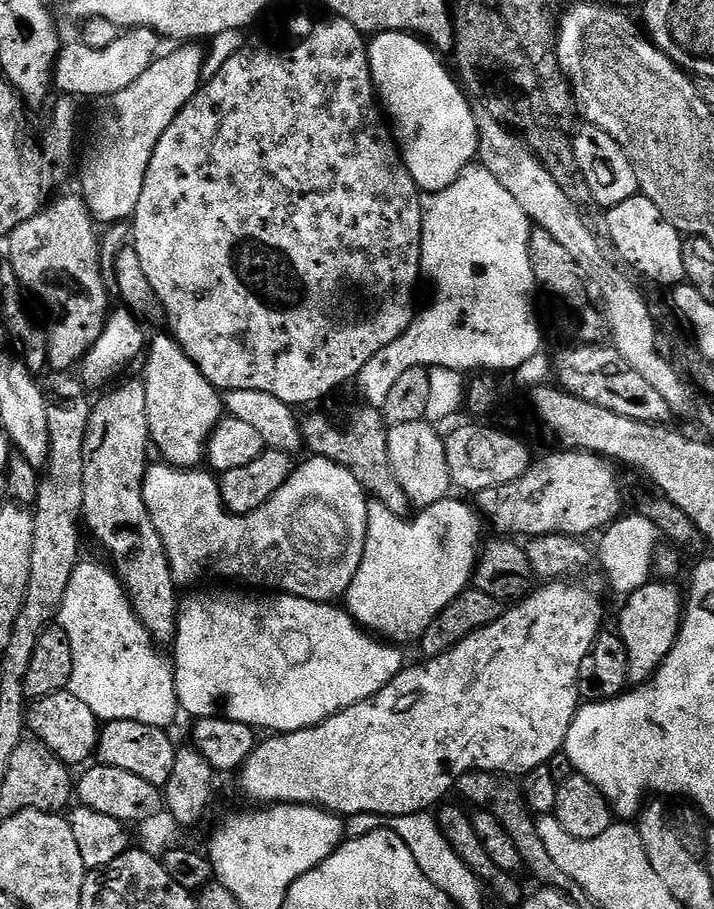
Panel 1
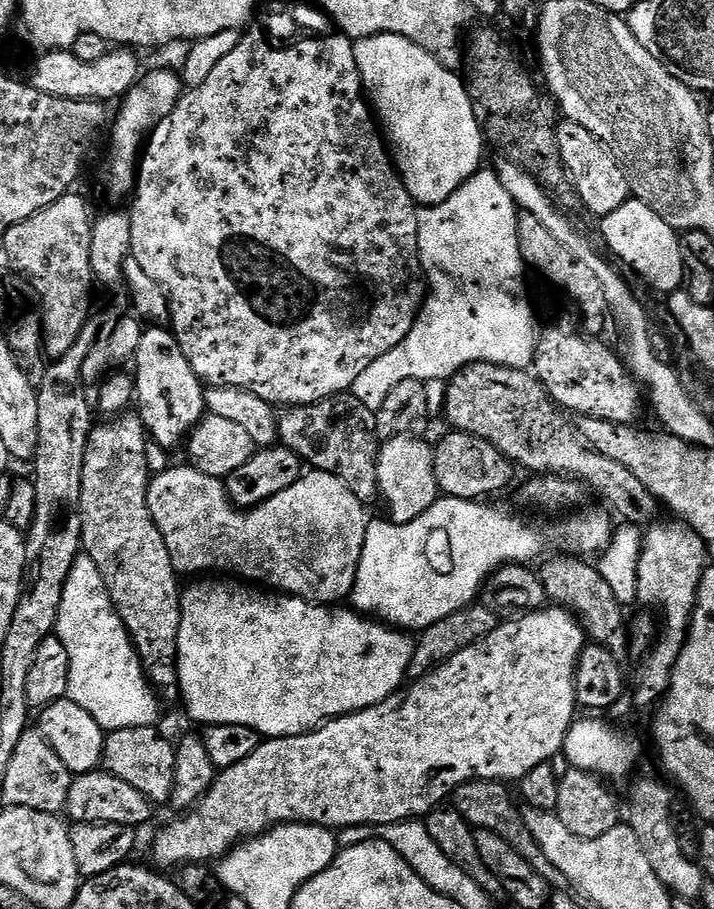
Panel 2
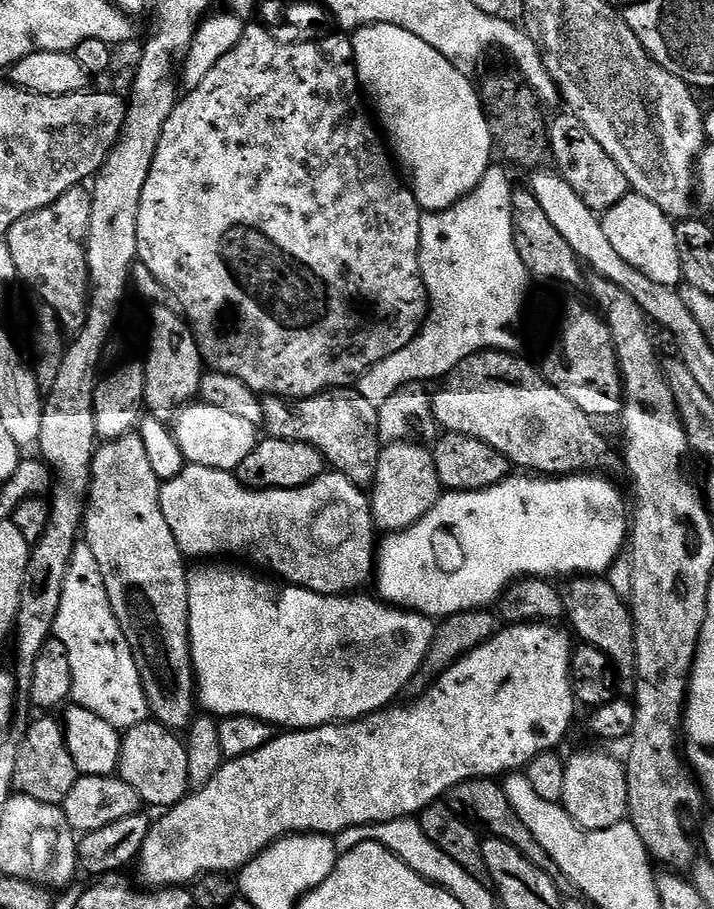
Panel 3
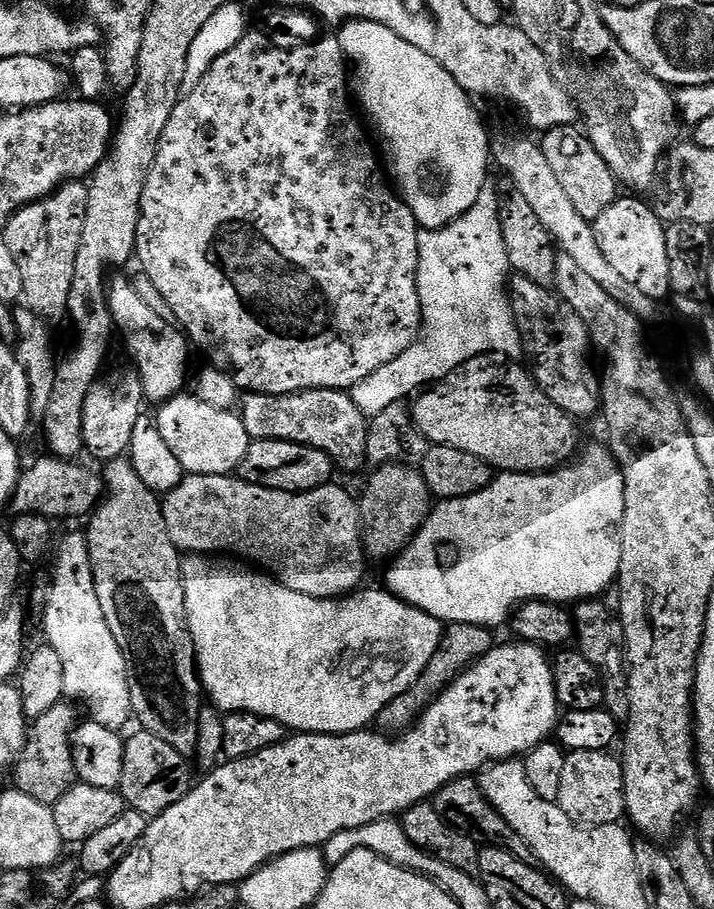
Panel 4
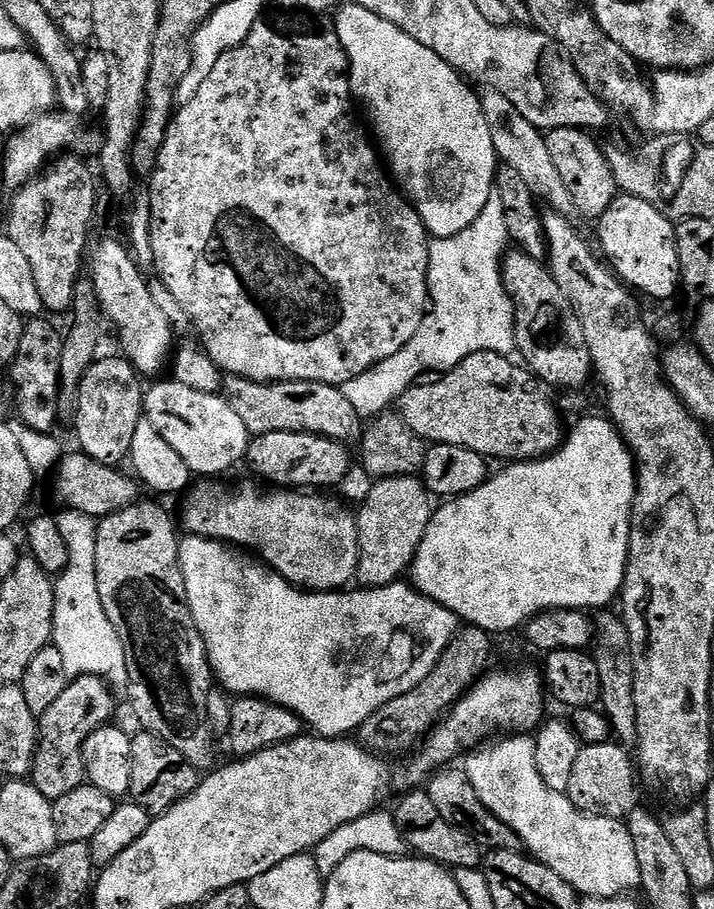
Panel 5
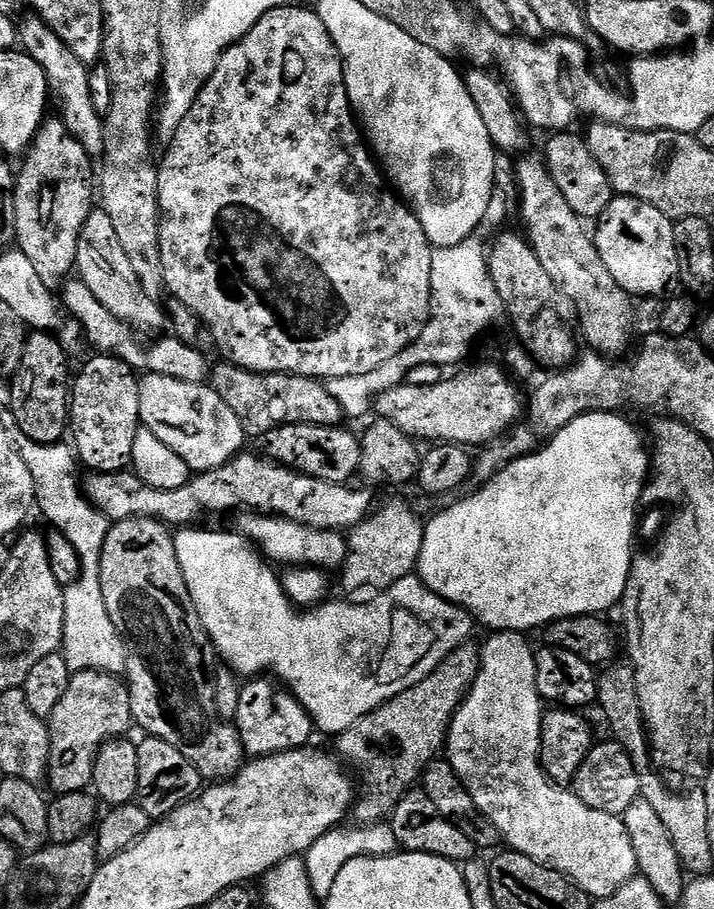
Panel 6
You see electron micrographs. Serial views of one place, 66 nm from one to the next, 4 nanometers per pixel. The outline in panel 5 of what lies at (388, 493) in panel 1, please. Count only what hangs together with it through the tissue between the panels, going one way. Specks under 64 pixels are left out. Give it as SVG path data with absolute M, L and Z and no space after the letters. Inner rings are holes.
M228 376L222 384L222 395L230 409L242 418L251 437L275 432L305 432L325 436L345 446L352 446L363 436L365 421L350 406L340 386L305 380L287 380L263 384L246 378Z

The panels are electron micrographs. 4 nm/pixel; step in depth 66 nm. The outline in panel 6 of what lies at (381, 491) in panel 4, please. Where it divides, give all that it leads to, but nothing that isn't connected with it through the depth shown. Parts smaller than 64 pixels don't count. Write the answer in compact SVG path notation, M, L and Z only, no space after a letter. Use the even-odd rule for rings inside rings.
M400 500L393 504L384 504L381 508L379 505L371 516L347 533L348 557L342 569L345 590L383 590L394 586L394 582L413 575L422 554L424 526L425 521L416 517L415 510Z

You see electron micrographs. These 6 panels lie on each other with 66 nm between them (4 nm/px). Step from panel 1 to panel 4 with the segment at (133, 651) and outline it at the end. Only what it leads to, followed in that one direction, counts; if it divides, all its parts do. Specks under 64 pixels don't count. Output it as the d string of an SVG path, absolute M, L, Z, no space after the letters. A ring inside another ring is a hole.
M80 531L70 533L65 540L63 537L55 560L56 577L53 578L52 584L50 583L48 603L43 609L43 612L45 611L44 632L48 635L45 636L47 643L59 649L64 659L66 693L73 701L80 702L82 699L90 702L93 707L90 712L91 719L107 725L108 728L123 729L123 724L132 716L133 681L130 679L130 657L106 611L105 601L96 589L96 578L92 569L92 554L88 549L87 535Z

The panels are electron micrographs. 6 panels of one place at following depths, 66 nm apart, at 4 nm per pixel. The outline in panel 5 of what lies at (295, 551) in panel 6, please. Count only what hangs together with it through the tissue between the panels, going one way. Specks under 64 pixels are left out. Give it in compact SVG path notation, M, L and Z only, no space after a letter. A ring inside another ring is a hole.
M218 482L200 483L183 497L184 509L178 515L187 535L220 540L247 550L304 590L335 592L347 589L355 581L360 557L358 526L355 515L338 501L323 500L320 494L293 494L288 490L255 492L252 488L214 484Z

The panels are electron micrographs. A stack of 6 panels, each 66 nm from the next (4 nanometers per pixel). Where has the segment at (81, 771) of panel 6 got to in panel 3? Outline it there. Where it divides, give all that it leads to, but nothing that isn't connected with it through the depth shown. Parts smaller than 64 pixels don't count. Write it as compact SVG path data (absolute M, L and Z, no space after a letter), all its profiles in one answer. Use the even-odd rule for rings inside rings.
M44 714L41 720L31 721L28 724L28 733L20 743L16 753L14 778L12 779L15 791L21 796L30 796L38 802L46 802L57 806L63 805L66 794L74 790L77 778L76 763L68 749L64 737L64 725L55 715Z

